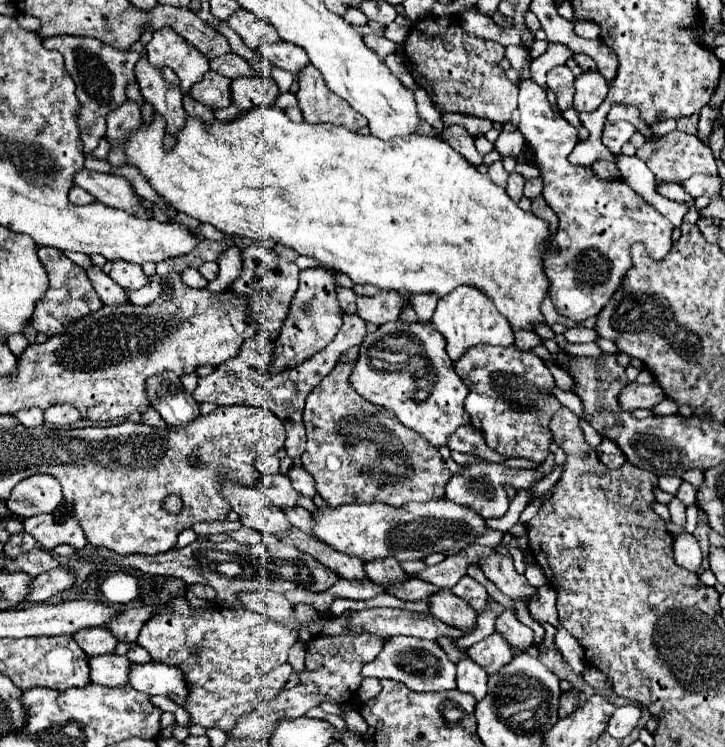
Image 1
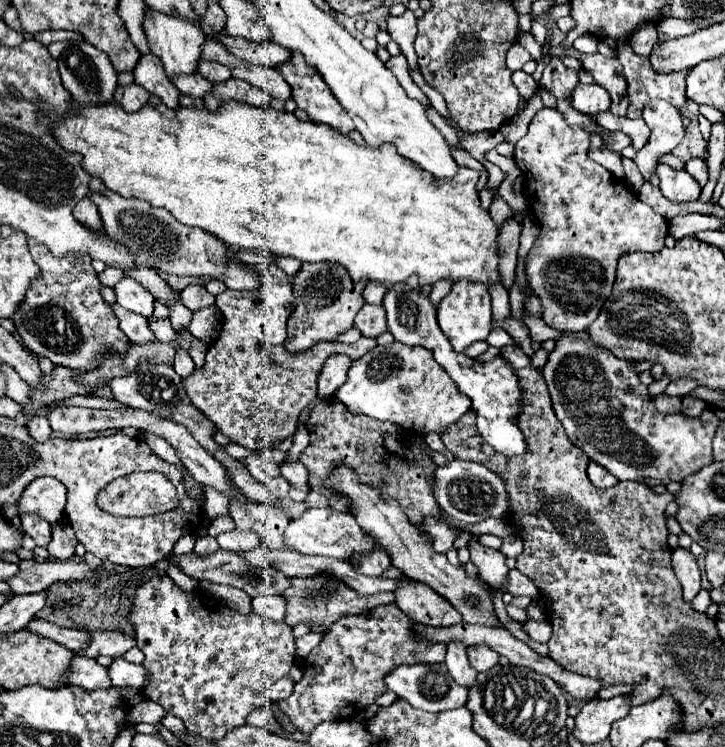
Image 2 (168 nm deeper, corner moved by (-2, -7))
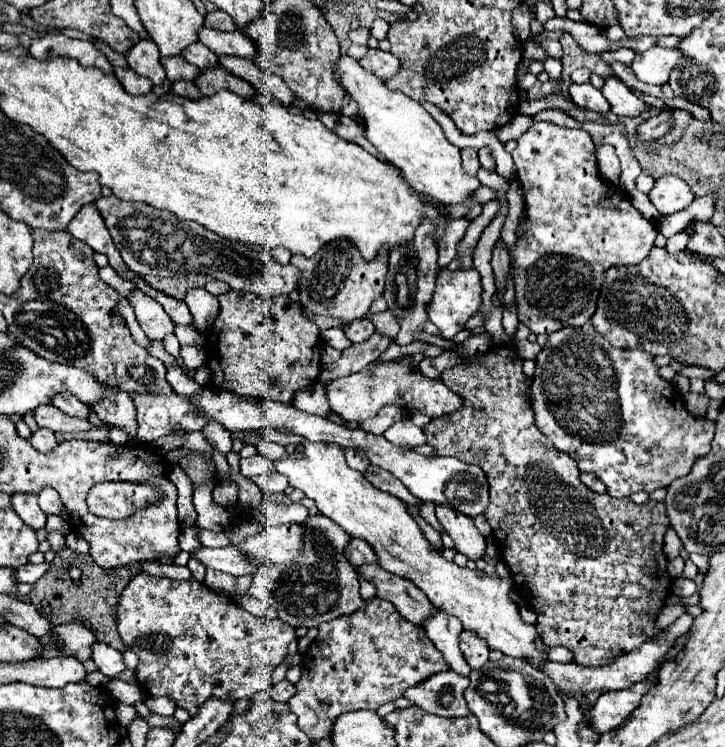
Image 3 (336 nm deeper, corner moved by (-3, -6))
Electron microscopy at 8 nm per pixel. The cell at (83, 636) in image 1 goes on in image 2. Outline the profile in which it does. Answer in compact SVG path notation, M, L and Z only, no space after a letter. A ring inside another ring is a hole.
M37 618L29 622L27 630L63 644L65 648L73 650L75 654L81 654L89 646L89 640L91 640L91 632L87 632L87 630L61 628L57 624L51 624L51 622L45 622L45 620L37 620Z

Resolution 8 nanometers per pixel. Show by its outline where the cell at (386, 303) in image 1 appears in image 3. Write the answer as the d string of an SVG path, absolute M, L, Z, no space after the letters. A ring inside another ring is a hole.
M358 319L358 321L352 321L350 325L344 327L344 335L346 335L352 343L362 343L362 341L366 341L372 333L374 333L374 325L372 325L368 319Z

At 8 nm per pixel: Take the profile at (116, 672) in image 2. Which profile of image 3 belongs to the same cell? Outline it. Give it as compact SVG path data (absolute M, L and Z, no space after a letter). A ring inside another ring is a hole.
M94 643L92 645L92 661L96 663L98 671L110 679L114 679L120 671L126 669L122 663L122 653L112 649L106 643Z

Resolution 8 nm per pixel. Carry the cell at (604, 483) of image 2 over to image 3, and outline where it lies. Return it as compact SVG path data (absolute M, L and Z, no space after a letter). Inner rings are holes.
M580 473L580 481L582 481L588 489L592 489L594 493L604 493L604 491L606 491L604 483L602 483L596 475L586 475L586 473Z

